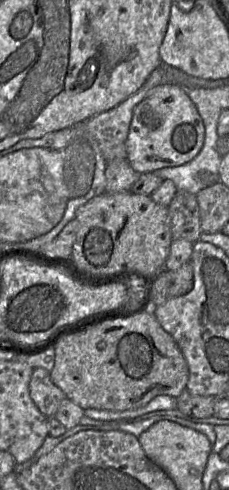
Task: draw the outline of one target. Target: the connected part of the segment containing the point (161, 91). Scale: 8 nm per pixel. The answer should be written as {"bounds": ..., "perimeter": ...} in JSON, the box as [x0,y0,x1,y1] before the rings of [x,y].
{"bounds":[126,84,204,174],"perimeter":[[[162,84],[152,88],[133,108],[126,138],[127,160],[139,174],[191,161],[204,142],[204,125],[195,104],[179,85]]]}

